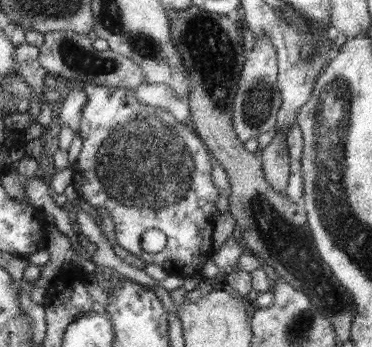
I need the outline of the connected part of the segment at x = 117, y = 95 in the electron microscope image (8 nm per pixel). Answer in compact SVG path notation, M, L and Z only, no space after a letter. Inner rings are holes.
M60 81L64 93L79 88L87 95L78 132L82 138L82 149L77 161L71 165L71 192L94 208L107 208L114 222L117 244L141 258L147 266L157 265L166 275L201 279L195 290L191 290L186 298L186 305L197 303L211 293L220 280L203 276L203 264L211 258L211 216L215 216L215 200L219 198L219 191L212 177L210 152L207 152L208 148L203 144L203 139L199 140L200 136L191 132L187 124L181 124L167 112L161 112L166 108L142 103L130 89L109 88L94 82ZM149 228L161 230L167 236L165 248L157 254L145 252L141 246L141 234Z

